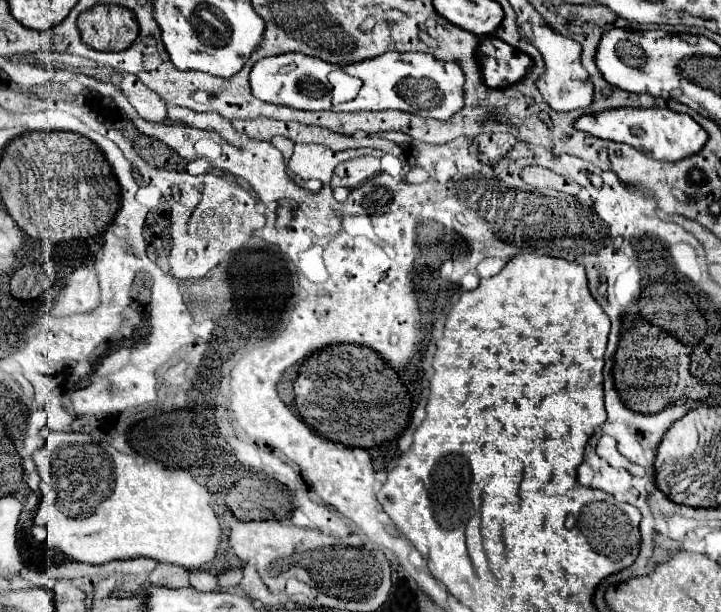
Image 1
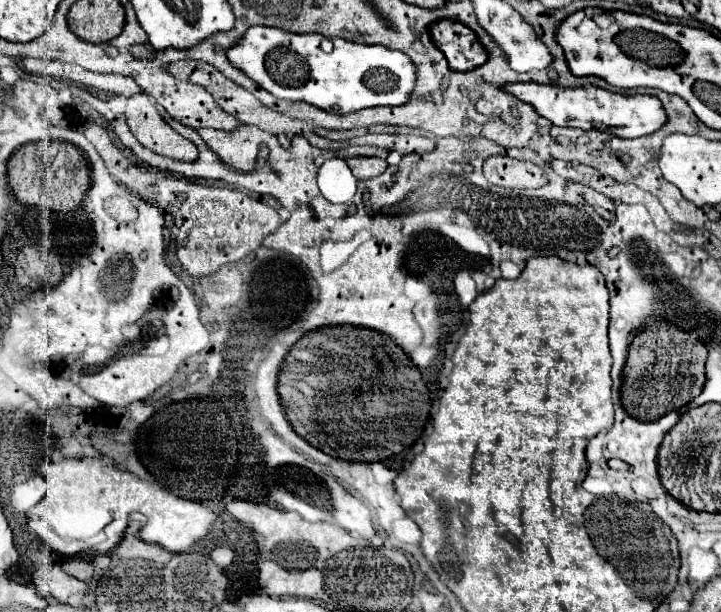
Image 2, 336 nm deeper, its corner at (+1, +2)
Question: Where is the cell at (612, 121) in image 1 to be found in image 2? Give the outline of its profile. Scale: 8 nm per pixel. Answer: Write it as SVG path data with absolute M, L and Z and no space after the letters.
M510 83L502 87L520 101L532 105L538 115L550 119L560 127L580 127L592 129L594 123L612 129L612 135L620 137L642 137L658 131L666 123L666 113L662 103L650 95L618 95L606 89L588 85L588 87L560 87L560 85L540 85L540 83Z

